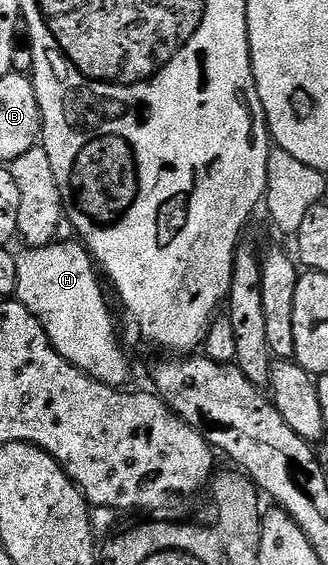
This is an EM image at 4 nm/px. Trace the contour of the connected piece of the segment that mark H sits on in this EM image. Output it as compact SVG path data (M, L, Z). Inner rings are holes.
M54 240L48 246L33 249L25 248L17 254L19 284L16 301L22 302L39 320L53 350L59 352L63 360L103 384L124 387L129 378L129 358L117 339L93 255L80 241L61 241Z

